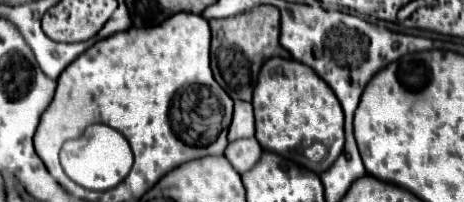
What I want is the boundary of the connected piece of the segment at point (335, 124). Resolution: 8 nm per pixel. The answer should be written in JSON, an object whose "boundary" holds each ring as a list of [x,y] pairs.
{"boundary":[[[269,58],[261,68],[257,86],[253,90],[253,108],[255,108],[255,128],[257,128],[255,138],[261,142],[263,150],[277,152],[279,156],[297,160],[303,166],[311,164],[313,172],[329,170],[329,166],[333,166],[333,162],[339,158],[345,144],[343,110],[333,90],[309,66],[295,60]]]}

